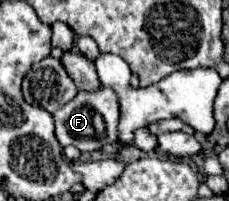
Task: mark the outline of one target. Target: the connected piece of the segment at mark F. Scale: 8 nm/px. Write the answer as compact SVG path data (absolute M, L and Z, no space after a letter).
M103 86L97 92L79 92L71 102L63 104L53 114L55 136L61 146L77 146L81 152L99 150L103 144L113 144L117 140L117 120L119 120L119 102L111 88Z

